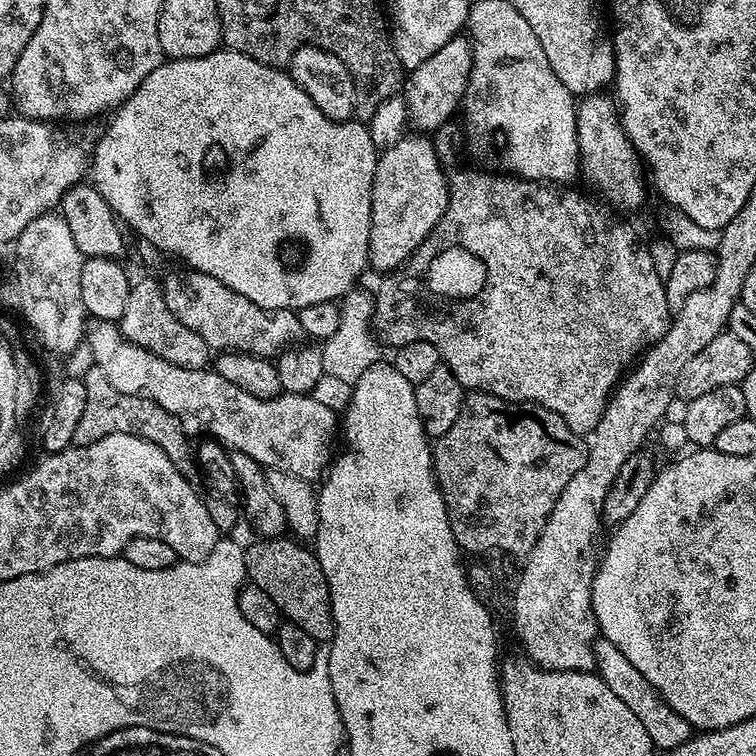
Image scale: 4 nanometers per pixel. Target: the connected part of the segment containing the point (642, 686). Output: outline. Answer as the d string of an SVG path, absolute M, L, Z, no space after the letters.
M603 638L597 639L594 646L594 658L596 659L595 671L606 682L606 686L610 686L610 690L614 690L614 694L618 694L618 698L622 698L622 702L626 702L626 706L630 706L631 712L638 717L638 722L642 722L646 734L650 734L653 749L677 748L692 739L694 735L692 725L688 724L686 718L682 718L682 714L675 712L661 698L656 692L656 688L650 682L646 682L646 678L642 678L642 674L638 674L637 668L630 662L630 658L626 658L626 654L622 654L622 650L618 650L618 646L614 646L614 642Z

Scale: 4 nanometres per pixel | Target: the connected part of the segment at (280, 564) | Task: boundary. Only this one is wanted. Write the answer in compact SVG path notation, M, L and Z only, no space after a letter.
M260 538L255 542L244 549L247 579L274 598L285 621L302 626L317 642L331 641L336 627L332 621L330 590L315 551L292 538Z

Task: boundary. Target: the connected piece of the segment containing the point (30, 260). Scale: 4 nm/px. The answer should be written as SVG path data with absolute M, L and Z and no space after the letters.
M47 212L34 219L14 242L13 250L15 308L23 314L27 324L41 334L40 340L46 349L68 354L79 344L81 347L88 320L81 298L81 268L85 259L75 246L64 218Z

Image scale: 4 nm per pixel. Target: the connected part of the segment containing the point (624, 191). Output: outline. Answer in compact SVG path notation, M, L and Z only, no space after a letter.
M588 94L579 101L576 109L576 129L578 130L578 146L580 147L580 172L588 175L588 180L616 208L636 208L644 200L644 184L646 188L646 168L642 163L636 147L624 133L620 125L618 105L611 95Z

